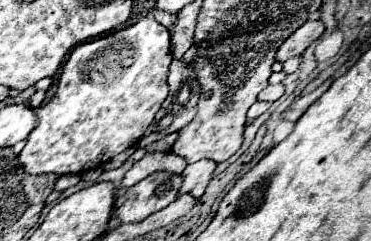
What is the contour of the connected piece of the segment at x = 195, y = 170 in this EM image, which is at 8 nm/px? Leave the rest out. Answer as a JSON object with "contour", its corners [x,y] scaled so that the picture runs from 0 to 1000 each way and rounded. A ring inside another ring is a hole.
{"contour":[[[528,668],[501,685],[491,734],[496,759],[485,776],[485,801],[518,801],[528,826],[544,817],[561,751],[571,743],[571,710],[577,710],[582,676],[577,668]]]}

